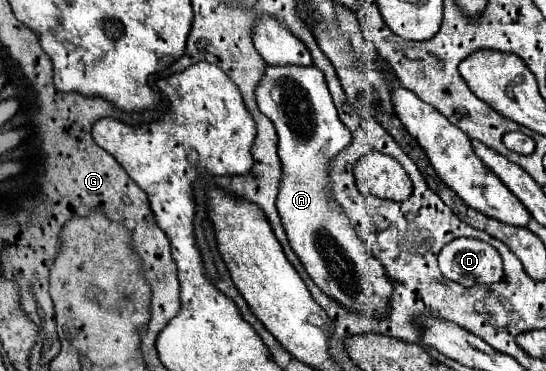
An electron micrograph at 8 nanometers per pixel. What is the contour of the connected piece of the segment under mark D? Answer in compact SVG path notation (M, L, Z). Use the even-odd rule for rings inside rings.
M457 238L439 252L439 270L447 280L461 286L495 284L503 280L499 252L473 238Z

